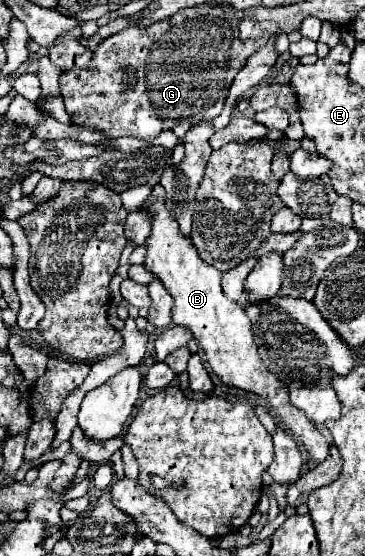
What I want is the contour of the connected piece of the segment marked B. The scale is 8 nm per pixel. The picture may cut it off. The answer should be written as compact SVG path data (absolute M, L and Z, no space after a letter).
M147 197L145 203L143 203L143 209L153 219L151 221L151 233L145 241L147 253L145 253L143 267L147 271L151 271L157 279L161 279L161 283L165 285L169 295L175 299L173 323L191 329L195 341L199 343L199 347L205 353L207 363L211 365L215 375L225 385L245 389L245 391L251 391L251 393L263 397L267 401L267 407L271 411L275 409L275 415L285 425L285 429L289 429L289 433L305 447L307 455L315 463L325 461L327 455L329 455L329 443L317 431L317 427L311 421L307 421L305 413L301 413L301 409L297 409L289 401L287 385L283 385L263 365L263 361L257 353L257 345L253 341L253 329L251 329L249 317L245 315L245 309L237 301L227 299L225 293L221 291L221 275L223 273L217 271L215 267L207 265L199 257L199 253L191 245L191 241L179 231L179 225L171 217L171 213L167 211L163 199Z

